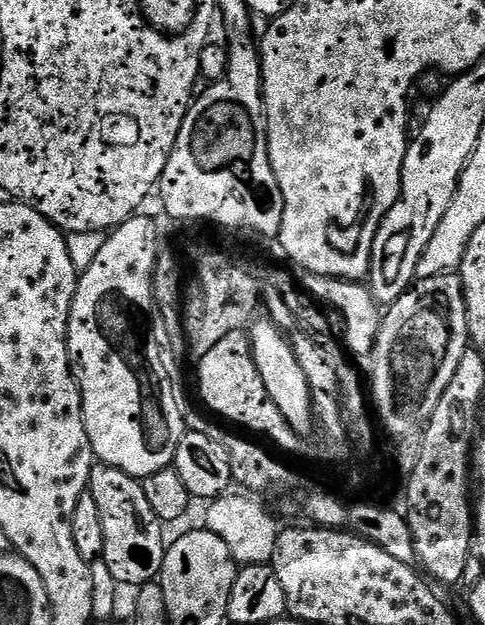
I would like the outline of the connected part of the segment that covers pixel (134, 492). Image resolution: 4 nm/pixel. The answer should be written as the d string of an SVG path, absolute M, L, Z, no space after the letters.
M103 463L93 464L88 480L87 492L98 503L98 515L102 515L102 535L104 536L103 561L110 567L117 585L144 585L157 580L164 562L165 526L156 518L146 499L143 484L128 473L118 471Z

